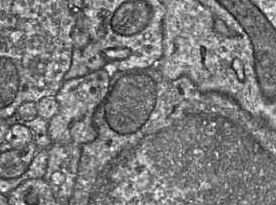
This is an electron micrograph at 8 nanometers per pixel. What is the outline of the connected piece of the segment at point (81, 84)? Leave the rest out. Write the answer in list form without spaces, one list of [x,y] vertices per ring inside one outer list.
[[[101,68],[89,72],[87,75],[63,82],[55,99],[59,104],[59,110],[49,120],[49,136],[52,143],[71,143],[83,145],[96,138],[97,130],[93,122],[94,114],[104,99],[110,83],[108,72]]]

